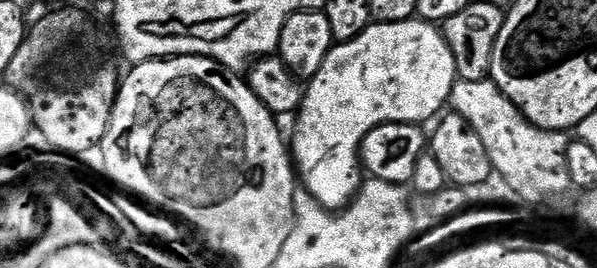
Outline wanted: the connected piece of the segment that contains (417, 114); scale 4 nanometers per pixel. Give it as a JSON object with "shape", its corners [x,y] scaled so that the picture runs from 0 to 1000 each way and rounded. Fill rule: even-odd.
{"shape":[[[625,82],[586,157],[563,160],[529,284],[516,295],[511,369],[494,429],[497,489],[491,515],[487,500],[487,586],[503,690],[544,784],[576,784],[605,705],[608,649],[601,631],[601,578],[615,493],[650,455],[712,463],[717,440],[730,444],[747,407],[765,302],[762,209],[755,209],[744,123],[724,82]]]}

